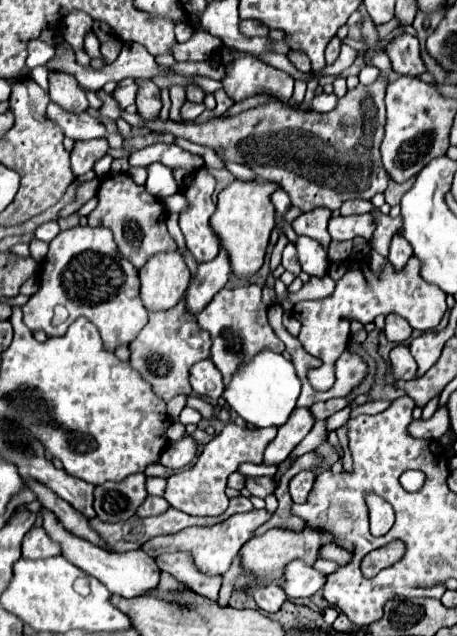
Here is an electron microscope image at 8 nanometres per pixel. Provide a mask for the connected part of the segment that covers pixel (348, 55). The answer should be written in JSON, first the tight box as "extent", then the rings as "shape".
{"extent":[313,43,358,79],"shape":[[[342,43],[338,59],[332,64],[327,65],[322,72],[313,72],[314,76],[318,79],[321,76],[339,76],[342,71],[352,65],[358,52],[347,44]]]}

